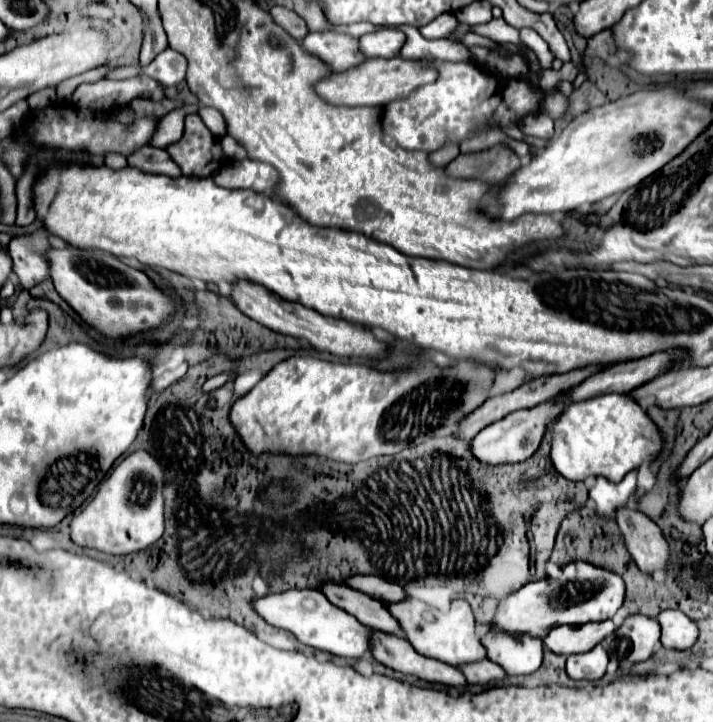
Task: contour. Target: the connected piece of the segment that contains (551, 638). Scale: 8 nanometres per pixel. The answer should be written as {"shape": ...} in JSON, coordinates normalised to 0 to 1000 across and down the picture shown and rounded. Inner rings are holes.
{"shape":[[[854,857],[820,866],[787,866],[773,871],[773,877],[767,877],[762,893],[781,907],[823,904],[863,871],[865,871],[863,863]]]}

